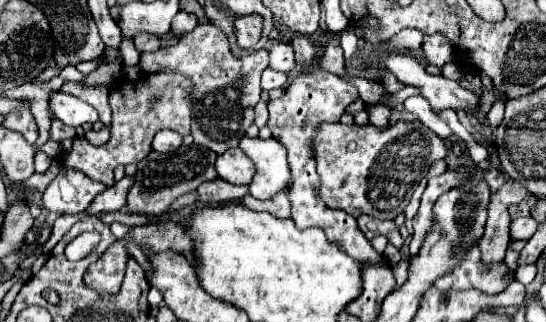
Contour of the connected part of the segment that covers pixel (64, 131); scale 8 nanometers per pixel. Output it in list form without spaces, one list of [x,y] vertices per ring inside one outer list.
[[[54,117],[52,119],[52,127],[50,127],[50,139],[54,139],[54,141],[64,141],[64,139],[72,139],[76,135],[76,129],[74,127],[68,127],[68,125],[64,125],[58,117]]]

